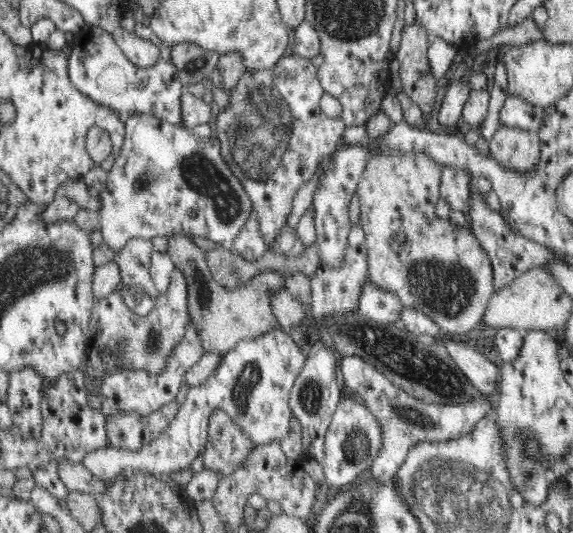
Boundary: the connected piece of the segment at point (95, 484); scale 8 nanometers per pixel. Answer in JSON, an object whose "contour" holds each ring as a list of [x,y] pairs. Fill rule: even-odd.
{"contour":[[[64,458],[62,462],[58,462],[58,473],[69,492],[95,495],[96,498],[99,495],[104,495],[108,486],[112,484],[112,482],[107,483],[95,478],[82,462],[74,463],[67,458]]]}

